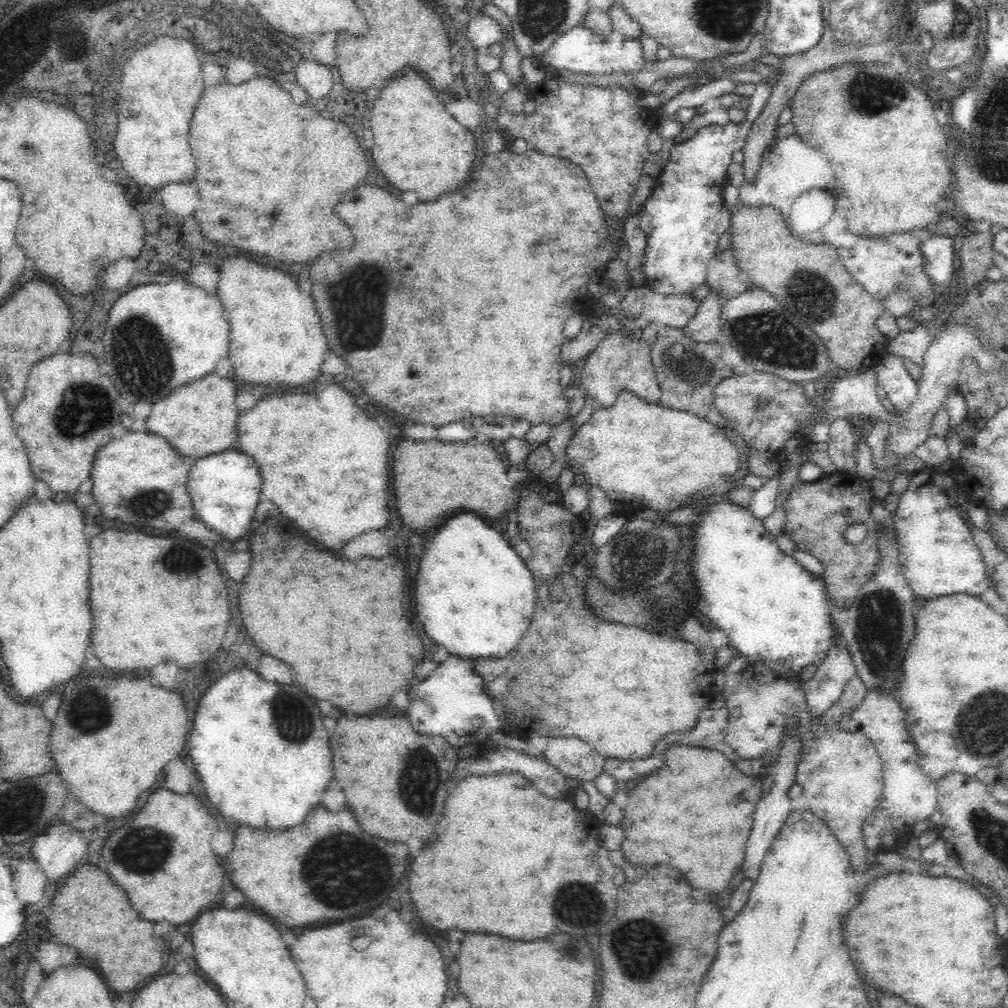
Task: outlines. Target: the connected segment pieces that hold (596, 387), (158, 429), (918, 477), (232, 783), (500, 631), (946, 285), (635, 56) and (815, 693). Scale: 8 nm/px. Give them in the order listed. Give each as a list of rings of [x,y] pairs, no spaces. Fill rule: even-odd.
[[[626,331],[607,334],[598,348],[584,358],[580,388],[604,408],[610,408],[616,402],[619,392],[624,390],[650,404],[660,405],[661,391],[651,361],[649,343],[642,338],[628,339],[626,334]]]
[[[214,372],[207,374],[202,380],[176,388],[170,396],[152,404],[152,412],[145,426],[148,426],[151,433],[164,436],[180,454],[202,458],[234,446],[238,438],[236,420],[236,384],[232,380],[222,380]]]
[[[924,467],[911,476],[900,495],[893,523],[903,575],[916,597],[932,600],[966,593],[978,597],[988,588],[980,549],[959,511],[957,496],[961,491],[953,474]]]
[[[234,668],[218,678],[202,696],[192,734],[188,736],[188,754],[192,768],[205,786],[212,806],[226,818],[242,826],[282,830],[304,822],[318,806],[322,792],[332,780],[332,750],[324,730],[320,710],[314,698],[296,686],[264,682],[250,668]]]
[[[456,512],[454,516],[450,516],[436,532],[434,532],[434,538],[430,542],[430,546],[426,548],[422,560],[420,560],[420,572],[418,572],[418,580],[416,580],[416,610],[418,610],[418,620],[422,622],[426,634],[438,642],[438,645],[444,646],[448,654],[458,656],[460,658],[504,658],[511,650],[516,648],[520,639],[524,636],[524,633],[530,626],[532,617],[536,610],[536,585],[533,579],[532,571],[524,564],[524,560],[518,556],[518,553],[514,550],[514,547],[510,543],[506,543],[502,534],[490,526],[486,526],[482,522],[482,518],[478,518],[476,514],[472,512]]]
[[[933,235],[930,240],[921,243],[920,250],[922,251],[924,272],[929,275],[933,284],[938,284],[942,290],[952,288],[956,282],[953,279],[954,271],[954,249],[952,245],[954,239],[949,236]]]
[[[576,24],[564,32],[562,36],[558,36],[548,46],[548,50],[544,50],[538,56],[538,59],[544,69],[552,72],[570,70],[570,72],[594,75],[635,73],[640,72],[646,65],[638,39],[628,38],[617,30],[612,30],[610,34],[594,34],[592,30],[582,24]]]
[[[838,637],[837,645],[827,652],[815,675],[801,683],[809,713],[813,718],[823,715],[841,697],[848,681],[856,675],[852,657],[846,646],[843,637]]]

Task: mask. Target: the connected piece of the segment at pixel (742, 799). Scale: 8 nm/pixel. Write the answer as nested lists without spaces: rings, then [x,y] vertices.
[[[673,744],[667,748],[666,764],[658,772],[650,773],[627,794],[628,806],[623,810],[624,840],[620,850],[624,861],[634,868],[648,870],[666,864],[678,868],[690,882],[694,892],[702,897],[706,893],[721,893],[730,884],[736,866],[742,864],[746,840],[753,826],[753,812],[760,797],[762,783],[756,776],[749,776],[721,752]]]

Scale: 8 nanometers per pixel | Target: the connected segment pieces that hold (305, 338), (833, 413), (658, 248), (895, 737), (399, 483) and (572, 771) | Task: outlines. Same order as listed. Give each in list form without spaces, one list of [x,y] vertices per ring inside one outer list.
[[[235,254],[226,258],[218,266],[220,281],[218,282],[218,298],[226,308],[226,318],[230,324],[230,348],[228,357],[232,362],[232,376],[236,374],[244,382],[250,384],[282,384],[282,386],[304,386],[306,382],[314,382],[322,375],[324,357],[330,352],[330,347],[320,326],[320,318],[316,312],[312,296],[302,292],[294,278],[288,274],[264,268],[256,258],[248,254]]]
[[[868,369],[866,372],[857,372],[851,377],[833,381],[830,398],[825,404],[827,417],[836,420],[840,417],[850,419],[859,415],[872,421],[884,419],[890,432],[899,429],[903,418],[900,414],[886,409],[877,398],[876,376],[874,369]]]
[[[770,74],[768,78],[770,82],[761,81],[756,84],[756,90],[750,97],[750,104],[747,107],[746,121],[738,124],[728,121],[724,125],[704,126],[698,129],[692,138],[681,143],[676,142],[671,148],[669,159],[662,173],[656,178],[654,190],[639,212],[640,229],[644,231],[644,237],[646,237],[646,250],[644,250],[644,263],[641,270],[644,285],[650,289],[663,295],[693,296],[696,289],[706,285],[709,260],[712,260],[715,255],[718,239],[729,230],[731,224],[731,208],[727,206],[722,196],[722,191],[727,186],[728,165],[732,162],[732,154],[744,146],[755,118],[767,105],[772,92],[770,84],[776,80],[776,76]]]
[[[867,691],[862,704],[852,709],[838,722],[842,730],[863,732],[872,741],[881,760],[883,774],[882,793],[873,814],[870,814],[866,818],[862,828],[864,843],[872,855],[875,855],[877,852],[896,850],[897,835],[901,833],[904,835],[906,833],[907,836],[911,836],[911,825],[914,825],[915,822],[928,819],[934,810],[937,810],[939,792],[936,780],[932,780],[922,772],[919,765],[919,752],[917,752],[916,743],[913,742],[905,718],[906,712],[904,712],[903,706],[897,700],[896,696],[888,693],[880,693],[880,691]]]
[[[406,438],[396,444],[392,454],[396,508],[402,522],[418,534],[424,532],[434,518],[444,518],[456,510],[480,510],[484,516],[500,518],[500,523],[503,523],[510,512],[515,512],[523,491],[522,483],[511,468],[504,466],[490,444],[484,446],[476,440],[444,444],[438,440],[414,442]]]
[[[548,737],[544,756],[564,776],[590,781],[604,773],[607,759],[578,737]]]

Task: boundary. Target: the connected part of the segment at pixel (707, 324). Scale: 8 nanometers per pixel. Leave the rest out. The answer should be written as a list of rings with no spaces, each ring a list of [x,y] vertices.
[[[710,289],[704,299],[697,301],[696,314],[684,328],[684,333],[696,342],[716,340],[721,334],[723,302],[723,296]]]

